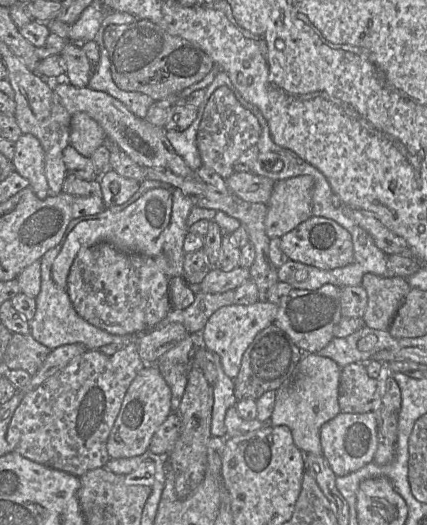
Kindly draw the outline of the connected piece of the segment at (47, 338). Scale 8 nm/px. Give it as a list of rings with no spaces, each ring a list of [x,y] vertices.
[[[101,214],[86,215],[82,217],[73,218],[68,224],[62,239],[60,242],[48,250],[40,259],[41,262],[41,288],[36,299],[36,312],[34,318],[29,322],[30,334],[33,338],[41,344],[47,346],[50,350],[55,349],[59,346],[73,343],[81,343],[86,346],[88,350],[100,349],[100,347],[110,344],[117,343],[126,345],[130,341],[135,340],[139,335],[115,335],[111,334],[103,329],[100,329],[85,319],[79,316],[76,312],[73,304],[69,298],[66,289],[58,286],[52,279],[52,265],[60,253],[69,233],[74,227],[82,221],[102,219]]]

